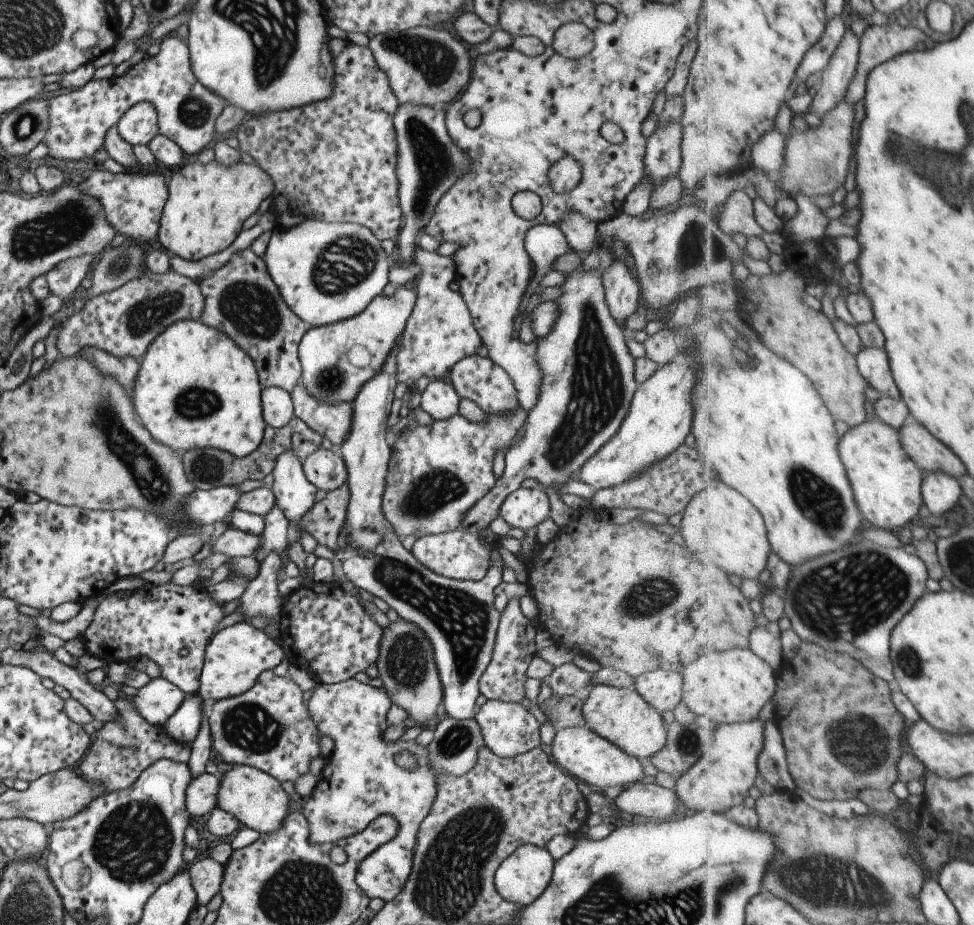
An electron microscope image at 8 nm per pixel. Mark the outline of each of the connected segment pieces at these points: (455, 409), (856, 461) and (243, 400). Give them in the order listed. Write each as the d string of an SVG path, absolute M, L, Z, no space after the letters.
M433 379L420 396L420 406L437 420L446 420L459 414L461 398L456 389L444 379Z
M876 417L850 428L840 443L840 452L843 453L844 464L847 465L848 476L864 517L871 525L892 532L909 526L926 504L923 486L928 471L912 460L904 448L904 436L900 436L900 430L902 427L896 428Z
M183 320L165 328L150 343L136 374L132 399L139 421L155 442L179 452L215 448L235 457L245 457L263 441L262 389L254 361L232 338L201 320Z

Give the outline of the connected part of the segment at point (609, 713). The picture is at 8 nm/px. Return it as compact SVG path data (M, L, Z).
M596 684L588 695L582 695L582 697L585 726L594 734L608 739L630 756L636 756L647 762L650 756L654 756L666 746L668 732L661 713L648 704L635 688L616 688L608 684Z

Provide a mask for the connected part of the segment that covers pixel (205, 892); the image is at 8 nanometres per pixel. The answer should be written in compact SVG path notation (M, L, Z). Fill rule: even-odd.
M212 857L198 859L191 865L189 872L192 886L196 890L197 902L200 905L207 905L216 894L221 894L225 866Z

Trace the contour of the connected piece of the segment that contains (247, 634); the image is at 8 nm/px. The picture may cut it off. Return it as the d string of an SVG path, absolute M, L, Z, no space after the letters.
M237 622L220 630L209 640L200 675L198 694L204 700L224 700L248 692L261 672L273 670L284 662L282 647L264 632L254 628L249 622Z

